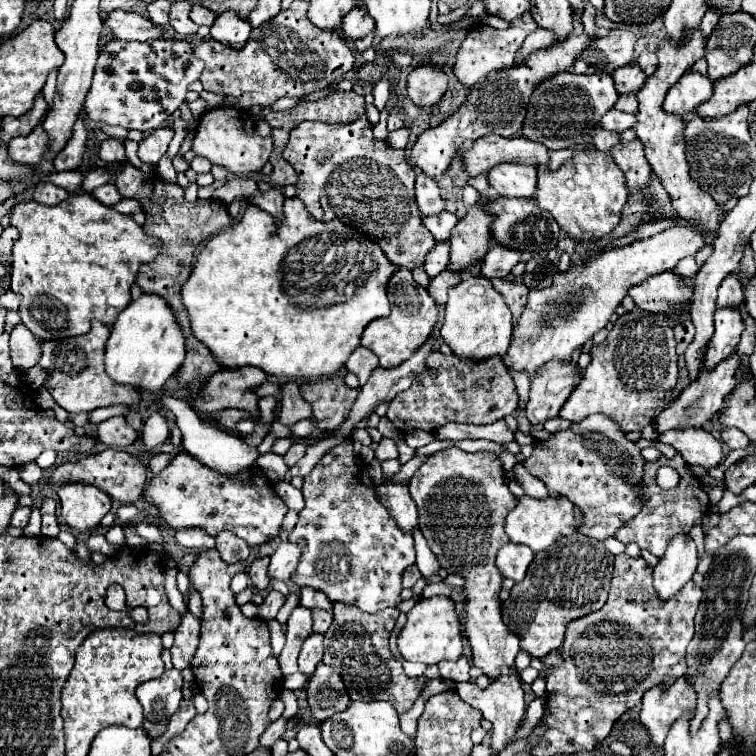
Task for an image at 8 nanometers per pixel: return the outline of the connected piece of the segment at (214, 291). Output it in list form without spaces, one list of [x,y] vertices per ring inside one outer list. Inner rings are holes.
[[[293,197],[293,199],[285,199],[285,219],[283,219],[283,223],[279,223],[279,227],[277,227],[277,221],[269,213],[261,211],[259,207],[249,205],[237,225],[233,225],[231,229],[221,231],[215,237],[211,237],[207,241],[207,245],[203,247],[203,251],[199,253],[199,257],[193,265],[193,273],[189,275],[185,285],[181,287],[181,301],[183,301],[183,305],[189,313],[193,335],[213,353],[213,357],[217,359],[217,363],[221,363],[223,369],[241,369],[245,365],[253,365],[253,367],[263,369],[271,377],[287,379],[287,381],[291,381],[291,379],[297,379],[297,381],[325,379],[329,375],[337,375],[341,371],[341,367],[345,367],[349,355],[359,345],[359,339],[361,339],[361,333],[363,333],[365,325],[371,323],[377,317],[387,317],[389,315],[389,301],[387,301],[385,287],[387,287],[387,281],[391,279],[391,275],[395,271],[397,271],[397,267],[393,267],[389,263],[389,259],[385,257],[385,253],[381,251],[381,247],[375,241],[371,241],[365,235],[355,233],[353,229],[349,229],[339,219],[333,219],[333,221],[327,221],[327,223],[317,221],[303,207],[301,199]]]

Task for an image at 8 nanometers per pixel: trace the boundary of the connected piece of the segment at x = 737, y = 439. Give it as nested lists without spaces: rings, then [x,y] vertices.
[[[727,427],[721,431],[721,439],[727,443],[729,449],[745,449],[749,445],[749,437],[733,427]]]

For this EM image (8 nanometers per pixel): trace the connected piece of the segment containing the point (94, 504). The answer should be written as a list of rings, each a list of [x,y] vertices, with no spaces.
[[[67,483],[59,489],[61,517],[65,525],[77,533],[91,533],[111,509],[111,497],[97,487],[83,483]]]

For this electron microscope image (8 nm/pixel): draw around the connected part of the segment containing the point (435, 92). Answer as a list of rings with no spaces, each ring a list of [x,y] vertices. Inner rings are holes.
[[[423,63],[421,67],[413,69],[407,77],[407,95],[419,107],[435,105],[445,91],[447,75],[431,63]]]

